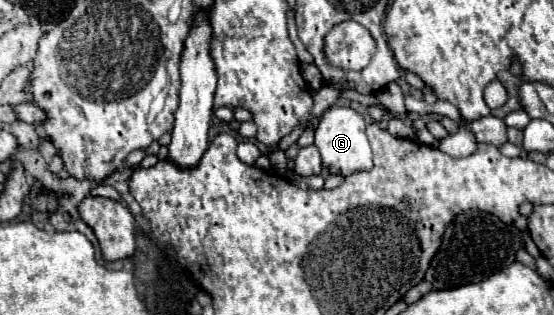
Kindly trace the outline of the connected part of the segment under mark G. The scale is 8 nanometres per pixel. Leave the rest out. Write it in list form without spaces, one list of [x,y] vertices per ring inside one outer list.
[[[332,106],[328,108],[316,126],[316,148],[322,154],[324,168],[328,168],[332,174],[348,176],[356,170],[370,170],[372,168],[372,150],[366,138],[366,122],[362,114],[358,114],[354,108],[348,106]]]

